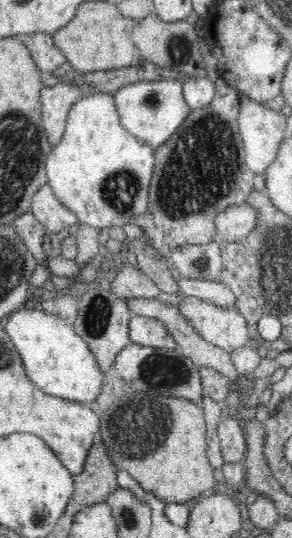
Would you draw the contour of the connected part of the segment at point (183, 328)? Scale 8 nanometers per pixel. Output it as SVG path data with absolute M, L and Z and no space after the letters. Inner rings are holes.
M158 297L156 298L128 298L125 300L127 306L135 311L136 313L140 313L144 316L148 316L151 318L156 318L168 328L168 332L172 334L172 337L176 339L177 350L191 359L195 366L212 368L221 373L223 376L228 377L228 381L230 381L231 385L236 384L236 379L239 379L240 375L237 373L236 366L233 364L231 355L224 351L224 349L212 345L212 343L206 341L196 330L190 325L190 320L186 320L180 312L178 312L178 307L160 302Z

